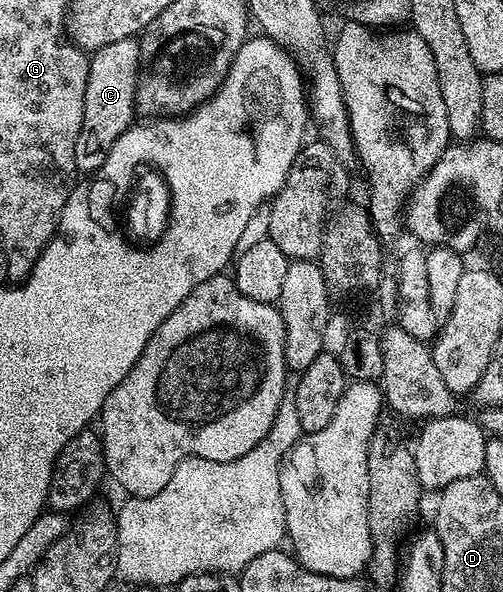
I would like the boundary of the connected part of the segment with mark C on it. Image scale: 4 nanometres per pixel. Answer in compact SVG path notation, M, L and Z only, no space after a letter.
M127 37L118 39L106 47L95 50L88 63L86 95L82 111L82 127L78 131L78 143L74 143L74 159L81 174L98 172L106 163L106 157L118 138L134 124L137 116L136 84L140 82L142 52L139 40Z

